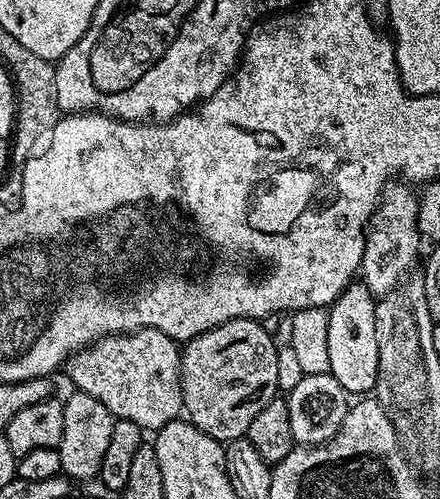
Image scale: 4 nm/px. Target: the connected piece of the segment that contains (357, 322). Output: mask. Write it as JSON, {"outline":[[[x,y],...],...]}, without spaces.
{"outline":[[[353,280],[338,295],[334,304],[327,306],[329,327],[327,346],[329,348],[329,369],[334,379],[350,395],[368,395],[376,388],[378,373],[378,339],[374,331],[374,307],[376,301],[364,282]]]}

